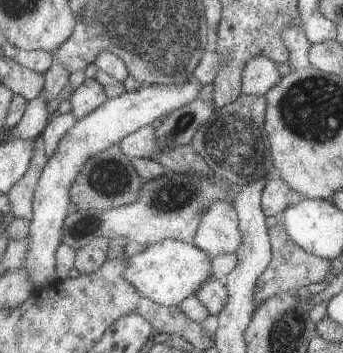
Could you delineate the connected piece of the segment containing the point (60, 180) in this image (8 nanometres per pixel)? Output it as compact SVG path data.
M193 79L181 85L142 86L140 90L109 98L101 107L87 117L77 120L75 125L61 138L54 154L48 159L39 186L35 190L35 210L29 238L29 257L25 268L38 288L50 287L59 281L57 273L57 252L63 242L63 226L70 212L71 188L82 167L98 153L118 145L140 127L150 125L161 114L170 114L197 98L200 87Z

